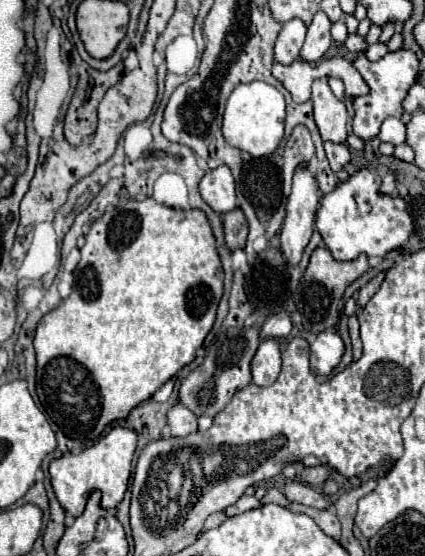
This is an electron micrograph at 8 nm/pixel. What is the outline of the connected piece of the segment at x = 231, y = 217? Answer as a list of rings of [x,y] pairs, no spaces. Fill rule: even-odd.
[[[235,208],[223,216],[223,226],[225,226],[225,242],[231,250],[243,248],[247,240],[247,220],[241,208]]]

